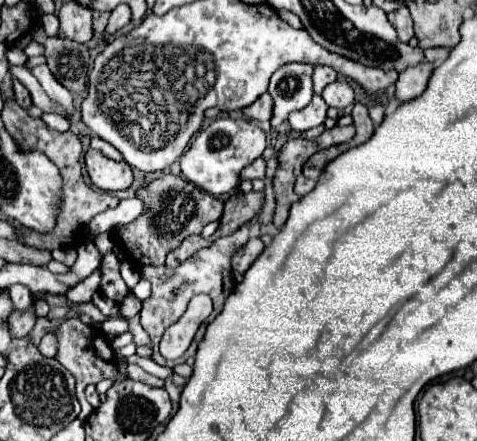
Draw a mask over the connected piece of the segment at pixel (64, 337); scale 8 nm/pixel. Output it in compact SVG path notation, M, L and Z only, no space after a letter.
M79 318L63 320L61 324L53 326L49 332L57 336L57 356L55 356L55 358L57 358L57 360L75 376L75 380L77 380L77 398L79 398L81 405L81 412L78 418L85 422L94 411L93 407L87 401L85 394L83 394L85 386L87 386L87 384L97 384L97 382L101 382L101 380L105 380L105 378L111 378L113 382L121 382L121 380L127 380L127 374L119 372L117 362L115 362L115 354L113 354L113 350L111 350L111 346L109 346L107 340L105 340L105 344L103 344L103 346L105 346L105 356L99 356L97 346L95 346L97 330L95 330L93 326L83 324Z

